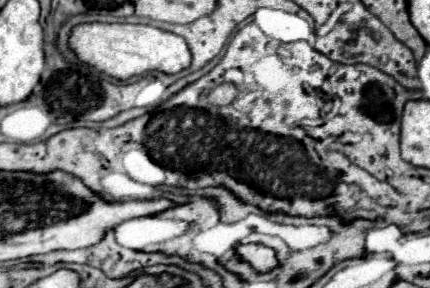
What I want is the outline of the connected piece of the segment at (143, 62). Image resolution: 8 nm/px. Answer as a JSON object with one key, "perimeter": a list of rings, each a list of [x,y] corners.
{"perimeter":[[[78,24],[68,36],[68,46],[80,62],[90,64],[116,80],[130,80],[132,76],[142,76],[150,72],[178,74],[192,62],[192,52],[182,36],[144,24]]]}

